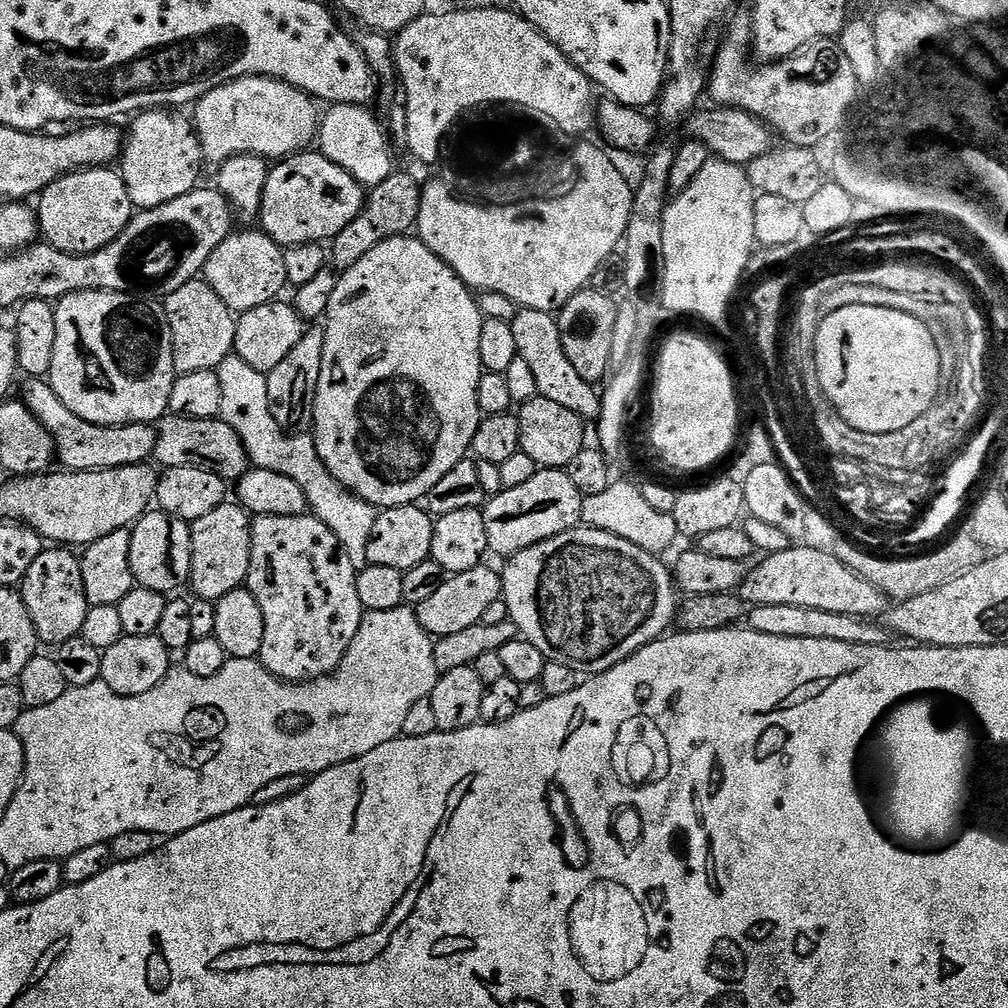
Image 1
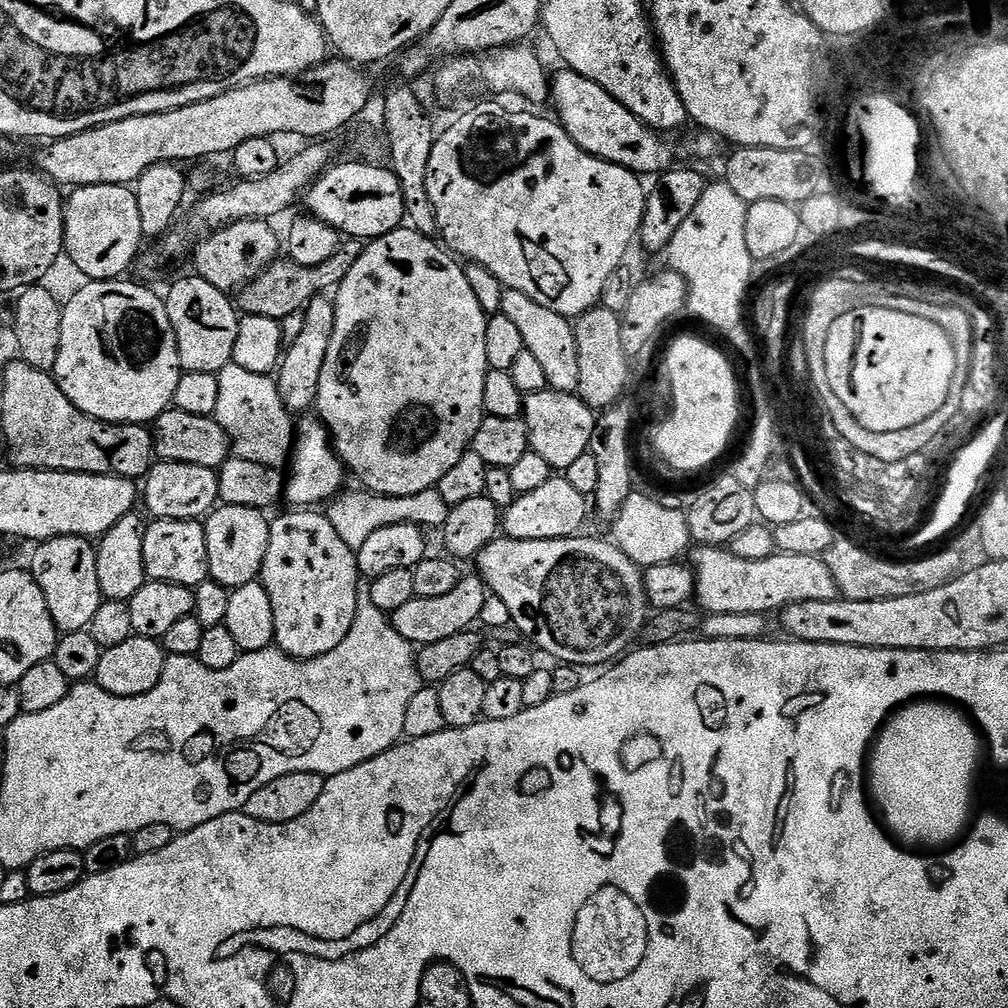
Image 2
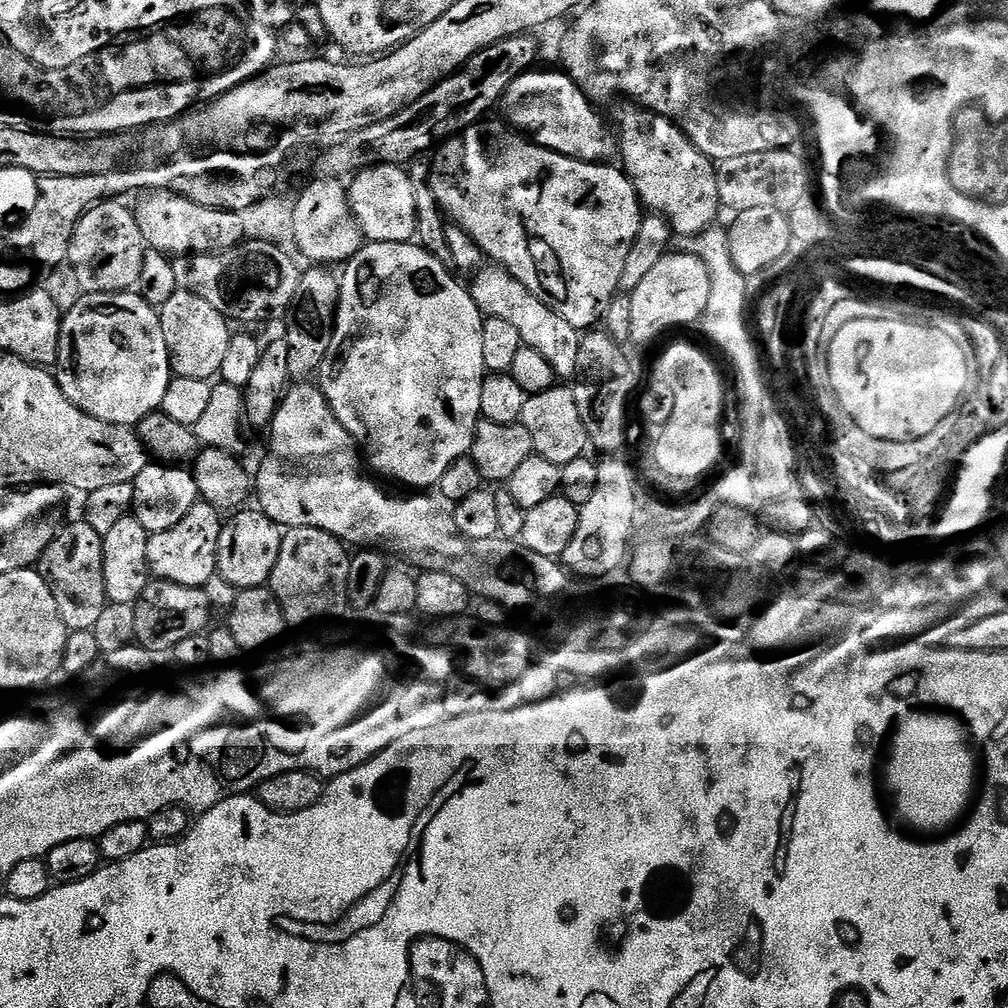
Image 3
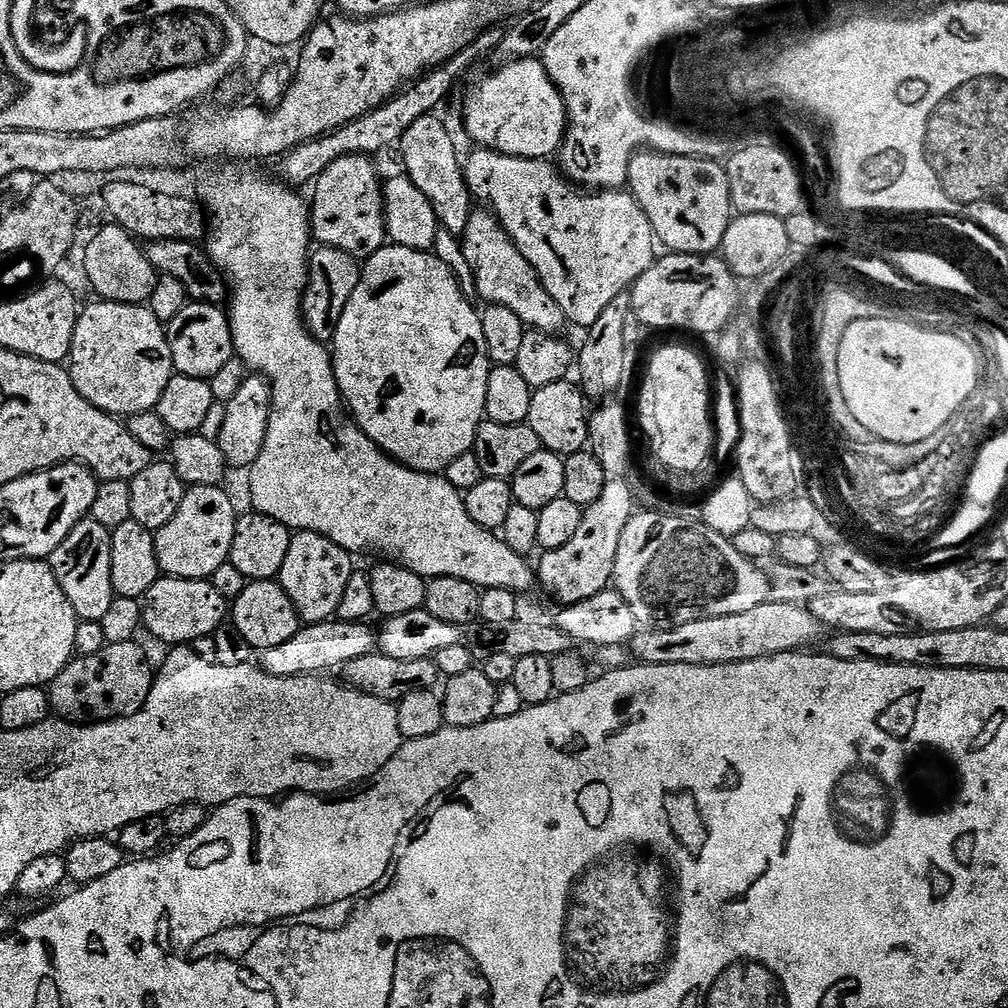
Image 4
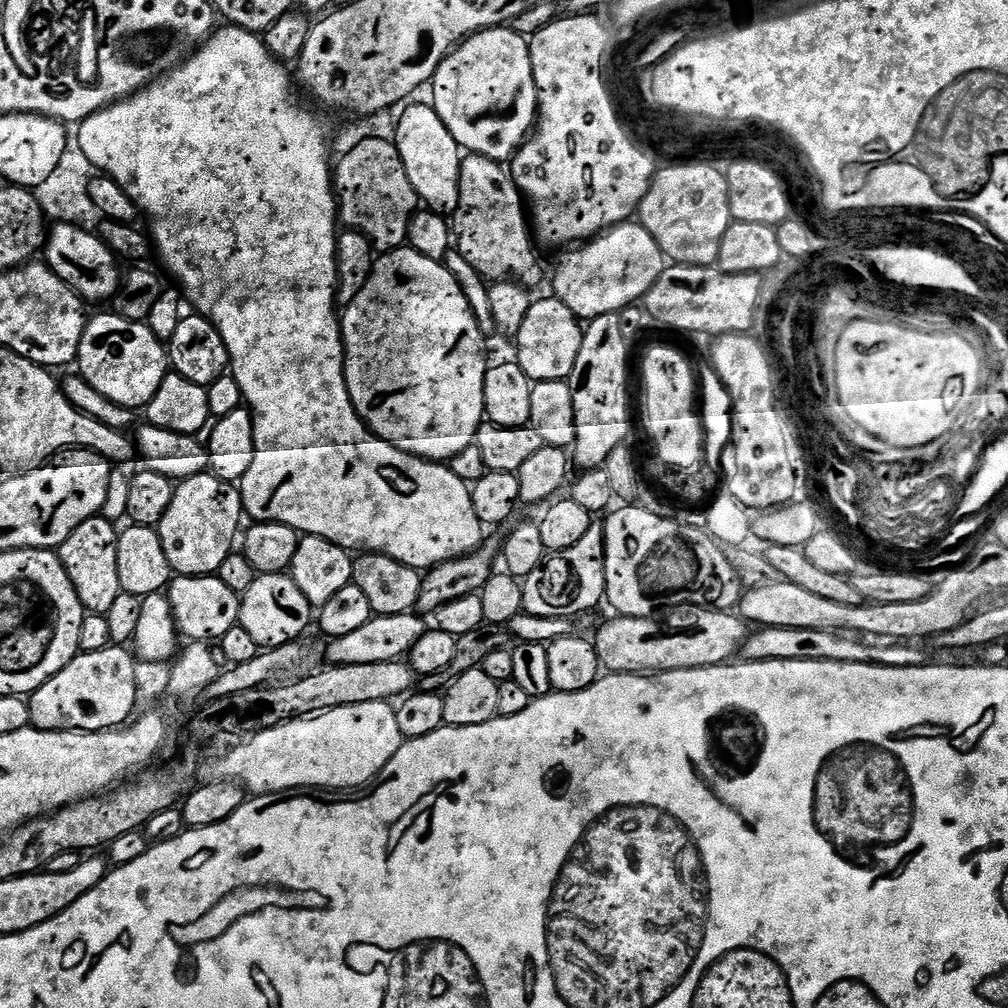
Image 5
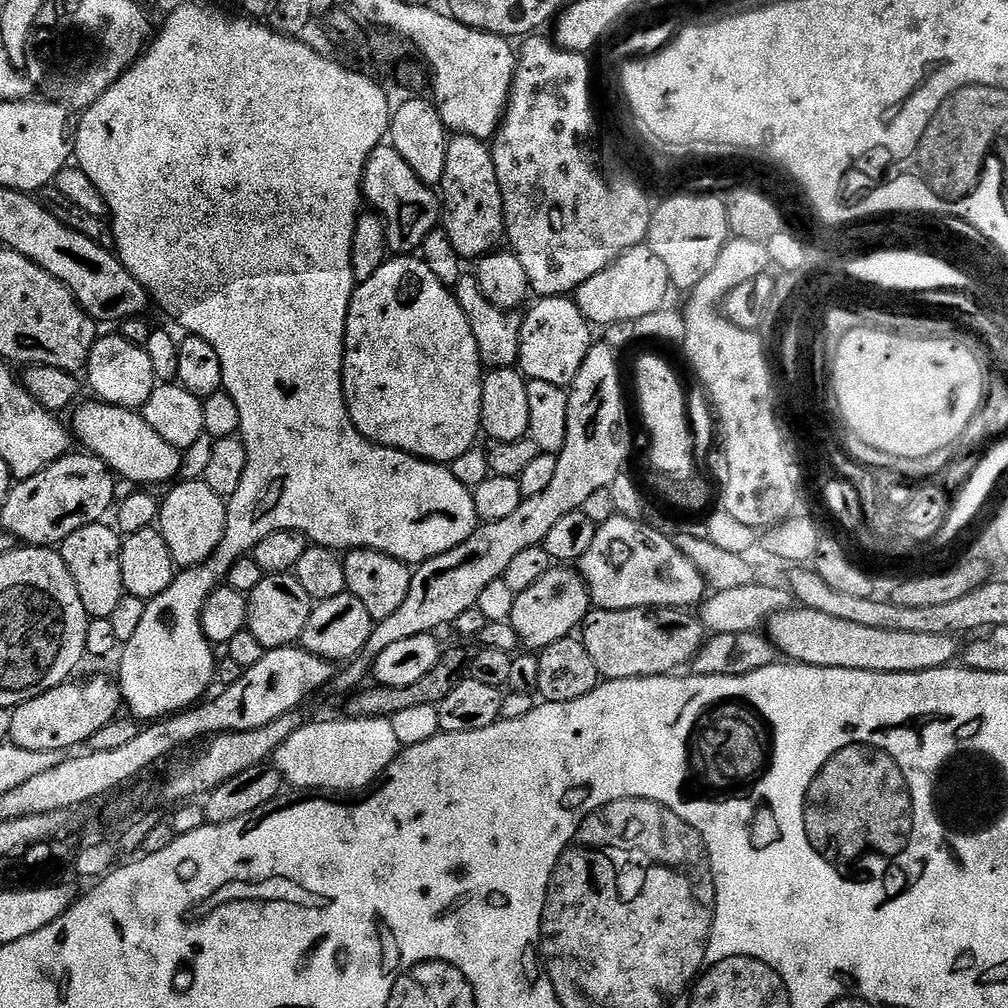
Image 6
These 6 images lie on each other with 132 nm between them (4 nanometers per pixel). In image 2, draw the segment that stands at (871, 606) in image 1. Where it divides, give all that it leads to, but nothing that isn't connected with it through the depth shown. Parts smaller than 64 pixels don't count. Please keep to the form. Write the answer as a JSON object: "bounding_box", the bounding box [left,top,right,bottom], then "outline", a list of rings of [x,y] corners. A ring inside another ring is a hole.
{"bounding_box":[690,546,838,614],"outline":[[[696,546],[691,549],[690,567],[693,576],[696,577],[694,589],[695,603],[700,603],[705,613],[708,614],[765,614],[779,613],[787,604],[798,602],[826,602],[837,599],[838,593],[834,574],[826,566],[826,562],[820,556],[807,556],[806,554],[792,554],[777,551],[770,558],[762,558],[762,562],[749,562],[746,558],[738,558],[731,552],[720,546]]]}

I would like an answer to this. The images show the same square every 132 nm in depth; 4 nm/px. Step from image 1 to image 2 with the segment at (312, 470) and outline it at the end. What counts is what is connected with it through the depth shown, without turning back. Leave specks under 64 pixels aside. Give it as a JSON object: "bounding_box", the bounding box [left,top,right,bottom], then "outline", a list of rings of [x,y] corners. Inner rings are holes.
{"bounding_box":[214,364,452,552],"outline":[[[227,364],[218,373],[218,406],[214,418],[220,423],[222,430],[226,430],[231,451],[239,459],[278,469],[283,469],[289,463],[294,447],[294,416],[282,402],[282,394],[272,376],[250,374],[250,370],[242,370],[242,366]],[[439,487],[430,490],[422,490],[413,496],[377,496],[375,492],[359,490],[360,492],[339,493],[327,505],[326,515],[330,526],[342,537],[342,542],[350,546],[352,552],[362,550],[362,546],[374,534],[374,530],[382,530],[382,526],[394,526],[395,524],[417,524],[425,530],[443,529],[446,518],[450,518],[452,505],[442,498]]]}

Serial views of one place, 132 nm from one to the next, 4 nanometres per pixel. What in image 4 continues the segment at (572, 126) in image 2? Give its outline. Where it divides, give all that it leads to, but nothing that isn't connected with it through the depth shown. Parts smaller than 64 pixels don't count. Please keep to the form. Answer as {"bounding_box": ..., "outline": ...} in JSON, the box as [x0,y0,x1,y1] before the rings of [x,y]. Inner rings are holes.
{"bounding_box":[464,59,568,160],"outline":[[[539,59],[513,60],[480,80],[464,96],[464,128],[473,145],[518,158],[546,160],[559,153],[568,130],[568,107]]]}

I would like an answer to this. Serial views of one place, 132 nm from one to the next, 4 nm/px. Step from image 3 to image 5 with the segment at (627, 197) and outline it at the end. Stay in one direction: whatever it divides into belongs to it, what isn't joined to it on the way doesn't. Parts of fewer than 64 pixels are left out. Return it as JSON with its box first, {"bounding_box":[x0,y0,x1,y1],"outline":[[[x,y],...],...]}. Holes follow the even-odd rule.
{"bounding_box":[552,222,666,322],"outline":[[[629,222],[618,224],[615,228],[587,241],[583,246],[573,247],[560,260],[556,268],[556,277],[552,280],[555,299],[561,300],[581,321],[587,322],[598,318],[602,314],[620,313],[624,308],[643,301],[644,295],[658,282],[666,267],[664,252],[654,242],[654,238],[647,232],[643,224]]]}

